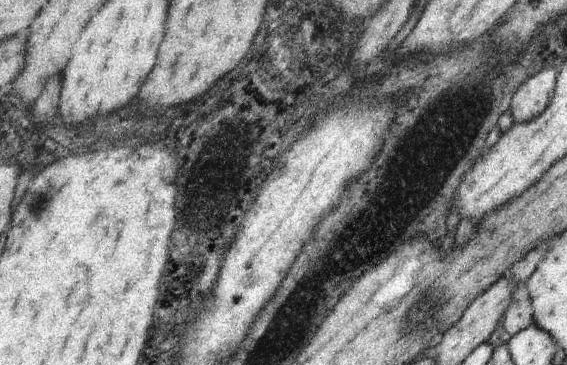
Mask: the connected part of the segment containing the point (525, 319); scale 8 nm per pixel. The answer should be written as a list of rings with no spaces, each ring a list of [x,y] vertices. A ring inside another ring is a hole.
[[[519,283],[512,294],[511,305],[503,315],[506,332],[512,337],[533,325],[532,304],[524,283]]]

